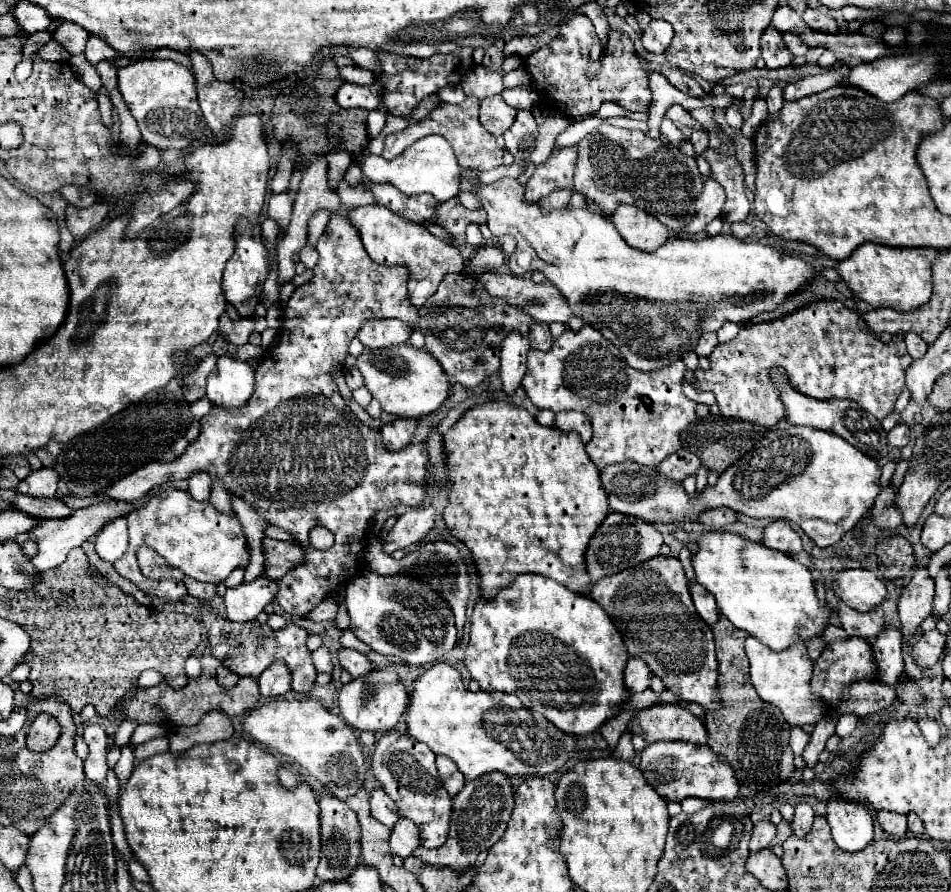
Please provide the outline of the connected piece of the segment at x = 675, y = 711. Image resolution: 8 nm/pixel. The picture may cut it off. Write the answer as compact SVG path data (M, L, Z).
M650 705L640 709L636 717L628 721L632 733L644 733L646 743L656 741L692 741L706 745L706 727L702 719L692 715L682 705Z

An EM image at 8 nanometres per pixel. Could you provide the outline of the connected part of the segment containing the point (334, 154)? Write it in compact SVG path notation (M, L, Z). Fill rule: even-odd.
M330 151L328 155L326 155L326 159L328 159L328 179L330 179L330 187L332 189L336 189L336 185L338 185L338 181L344 177L344 171L346 171L346 167L352 163L352 157L350 157L350 153L348 151Z

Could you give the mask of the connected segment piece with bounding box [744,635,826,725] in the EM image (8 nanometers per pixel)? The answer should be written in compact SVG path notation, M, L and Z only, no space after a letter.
M748 635L744 649L750 661L752 687L756 689L762 701L776 705L790 725L814 725L824 717L826 707L818 697L810 693L808 687L814 663L806 653L806 645L790 645L790 649L784 649L782 653L774 653L770 647L762 645L756 637Z

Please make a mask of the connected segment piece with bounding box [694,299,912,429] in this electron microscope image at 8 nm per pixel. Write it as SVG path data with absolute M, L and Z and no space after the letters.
M838 299L810 301L808 305L802 305L800 309L784 317L764 321L764 323L754 323L754 325L746 323L736 339L728 343L718 343L708 359L710 359L710 369L708 371L698 369L694 373L700 389L712 391L716 395L722 415L752 421L766 429L774 427L782 419L782 403L768 379L768 371L774 365L780 365L782 369L786 369L790 383L808 397L822 399L822 401L832 399L832 397L852 399L858 405L862 405L868 413L872 413L876 419L884 419L892 411L898 395L902 393L904 373L912 363L912 357L906 351L904 335L894 335L892 341L884 345L878 337L874 337L866 329L866 325L862 325L862 315L858 311L848 309Z

